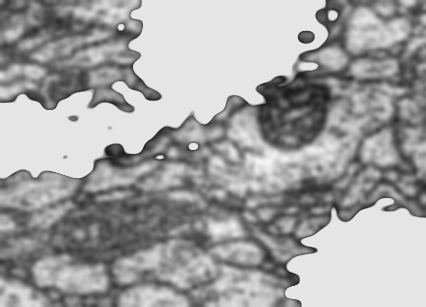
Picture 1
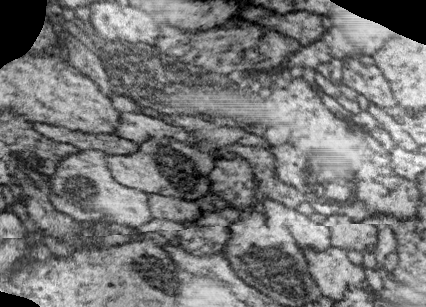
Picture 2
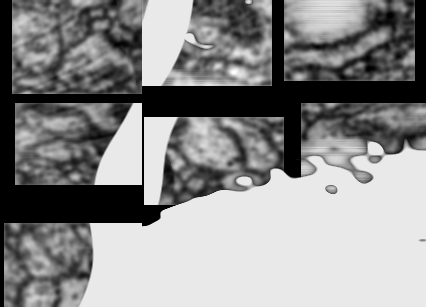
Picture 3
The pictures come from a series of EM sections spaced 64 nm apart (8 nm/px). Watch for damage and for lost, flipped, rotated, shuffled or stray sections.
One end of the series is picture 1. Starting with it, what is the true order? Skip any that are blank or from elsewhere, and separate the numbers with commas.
1, 2, 3

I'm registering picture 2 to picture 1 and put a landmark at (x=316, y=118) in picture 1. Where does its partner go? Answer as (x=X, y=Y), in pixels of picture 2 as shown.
(x=354, y=181)

